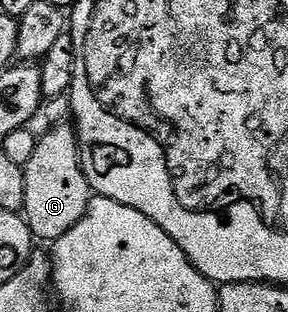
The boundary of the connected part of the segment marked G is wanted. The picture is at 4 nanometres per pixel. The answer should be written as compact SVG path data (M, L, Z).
M71 125L56 126L45 134L41 133L34 156L30 156L23 168L26 200L22 217L32 230L33 239L55 243L57 238L70 232L78 220L82 220L88 203L94 197L88 177L84 175L84 165L80 162L80 141L76 139L75 129Z

